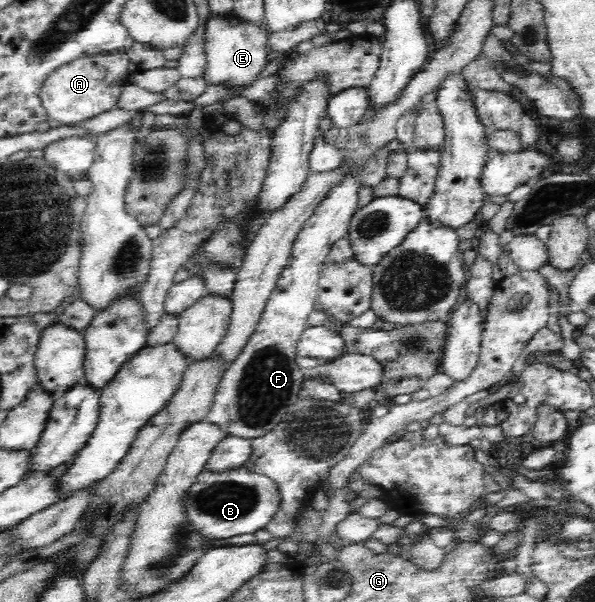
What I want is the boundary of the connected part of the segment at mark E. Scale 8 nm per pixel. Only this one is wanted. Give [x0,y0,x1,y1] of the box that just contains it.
[203,17,268,90]

